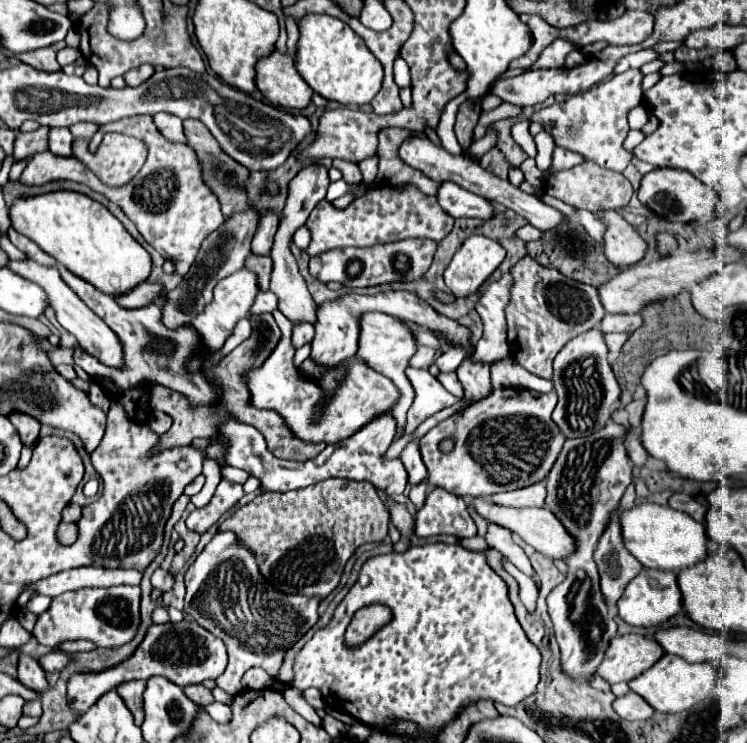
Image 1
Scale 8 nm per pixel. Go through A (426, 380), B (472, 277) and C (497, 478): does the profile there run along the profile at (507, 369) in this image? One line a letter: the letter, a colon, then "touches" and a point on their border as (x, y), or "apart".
A: apart
B: apart
C: touches (526, 388)

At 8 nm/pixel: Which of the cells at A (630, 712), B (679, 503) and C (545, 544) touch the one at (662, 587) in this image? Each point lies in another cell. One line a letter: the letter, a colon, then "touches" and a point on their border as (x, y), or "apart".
A: apart
B: apart
C: apart

